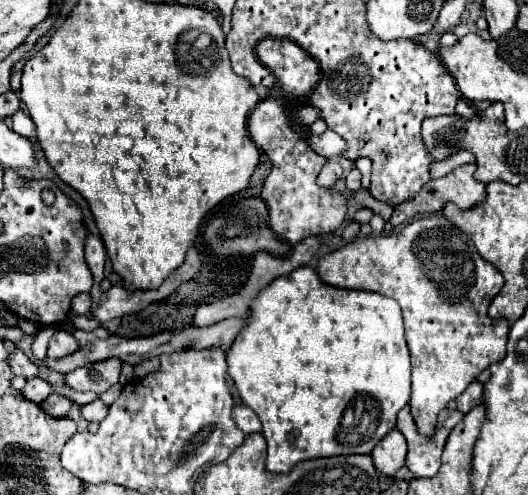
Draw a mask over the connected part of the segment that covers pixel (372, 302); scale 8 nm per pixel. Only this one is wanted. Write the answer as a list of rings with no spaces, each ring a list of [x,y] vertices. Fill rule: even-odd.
[[[298,266],[290,276],[276,278],[270,286],[262,288],[256,294],[256,298],[250,302],[248,320],[240,330],[240,334],[236,336],[234,344],[230,346],[226,362],[228,362],[228,374],[234,380],[240,392],[240,398],[248,408],[252,408],[258,414],[262,422],[262,434],[268,442],[266,468],[270,472],[290,472],[298,462],[304,462],[310,458],[326,458],[326,456],[340,456],[340,454],[370,454],[372,448],[396,426],[396,414],[408,404],[408,398],[410,398],[410,356],[408,356],[408,346],[404,338],[402,310],[398,302],[374,292],[342,290],[342,288],[324,284],[318,278],[318,272],[310,266]]]

